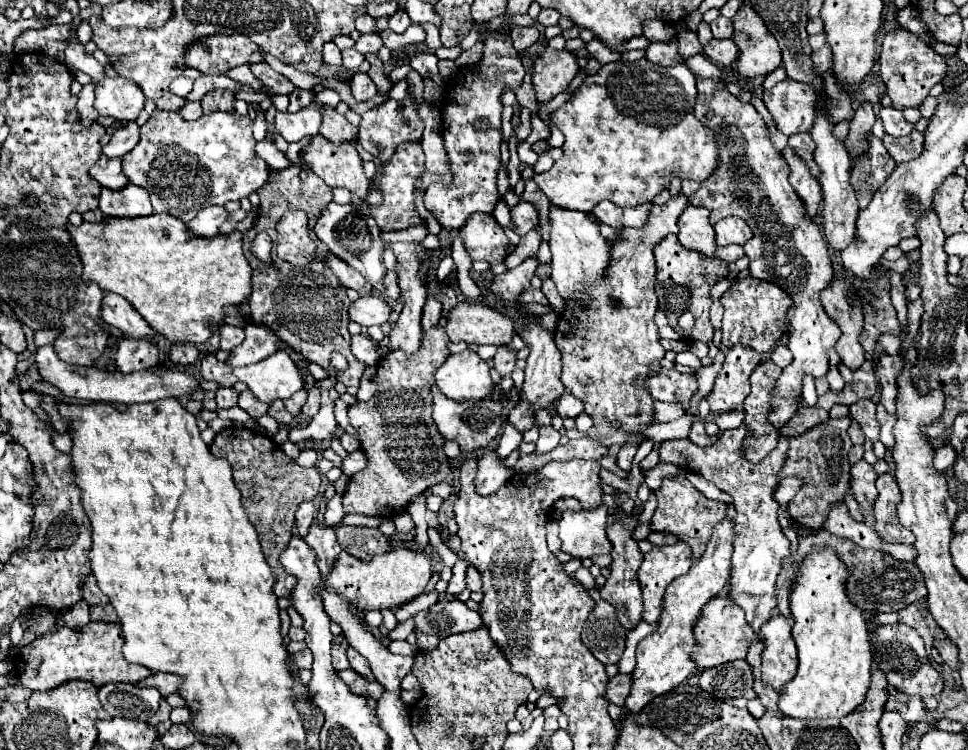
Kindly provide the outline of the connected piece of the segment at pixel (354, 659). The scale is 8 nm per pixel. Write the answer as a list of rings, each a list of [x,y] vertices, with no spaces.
[[[348,646],[348,660],[350,660],[350,666],[352,670],[356,670],[358,674],[362,674],[366,680],[374,680],[374,674],[370,670],[370,664],[366,662],[366,658],[362,658],[354,648]]]

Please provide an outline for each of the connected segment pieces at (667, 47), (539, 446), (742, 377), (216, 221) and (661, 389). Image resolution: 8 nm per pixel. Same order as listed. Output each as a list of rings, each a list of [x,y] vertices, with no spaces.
[[[670,40],[670,42],[652,42],[646,50],[646,58],[660,64],[660,66],[676,66],[676,64],[684,64],[686,60],[678,54],[676,48],[678,40]]]
[[[540,426],[540,438],[536,442],[536,454],[546,454],[554,450],[560,442],[560,432],[556,432],[552,426]]]
[[[738,344],[730,348],[714,388],[706,396],[712,412],[722,414],[742,408],[742,402],[750,394],[750,374],[760,364],[760,360],[762,356],[748,346]]]
[[[208,206],[206,210],[200,210],[192,222],[188,222],[188,230],[198,238],[212,238],[218,234],[220,224],[226,220],[224,206]]]
[[[658,370],[658,374],[646,376],[646,390],[654,400],[662,402],[680,402],[684,411],[689,406],[689,401],[698,392],[698,382],[694,372],[680,374],[676,370]]]

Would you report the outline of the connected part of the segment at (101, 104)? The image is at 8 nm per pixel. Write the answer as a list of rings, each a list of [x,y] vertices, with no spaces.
[[[104,78],[96,82],[94,108],[100,116],[112,116],[114,120],[132,122],[144,108],[142,90],[128,78]]]

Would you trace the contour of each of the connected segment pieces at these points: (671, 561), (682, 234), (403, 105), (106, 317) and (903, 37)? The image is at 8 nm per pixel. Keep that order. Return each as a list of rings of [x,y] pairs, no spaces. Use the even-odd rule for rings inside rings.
[[[676,542],[672,546],[654,546],[648,554],[644,554],[644,562],[638,570],[638,582],[644,598],[644,622],[654,624],[658,620],[666,586],[674,578],[686,574],[690,566],[692,550],[684,542]]]
[[[692,204],[686,206],[686,210],[678,218],[678,240],[684,248],[696,250],[706,256],[714,256],[714,228],[708,222],[708,210],[706,208],[694,208]]]
[[[406,96],[404,100],[388,98],[384,104],[368,110],[362,116],[362,122],[360,122],[358,128],[360,128],[360,144],[362,144],[362,148],[366,152],[370,152],[374,158],[378,158],[382,162],[388,162],[398,144],[408,142],[408,140],[420,140],[424,124],[418,118],[416,102],[410,96]]]
[[[104,294],[102,300],[102,320],[108,326],[118,328],[124,338],[152,338],[154,330],[146,324],[146,320],[136,314],[136,310],[118,294]]]
[[[898,28],[890,30],[884,36],[878,76],[882,78],[882,82],[886,86],[886,94],[892,98],[892,106],[896,110],[904,110],[904,108],[910,108],[910,106],[920,106],[924,102],[924,98],[928,96],[930,88],[934,84],[942,82],[946,72],[948,72],[946,58],[936,54],[936,50],[926,40],[922,40],[920,36],[916,36],[912,32],[898,30]]]

